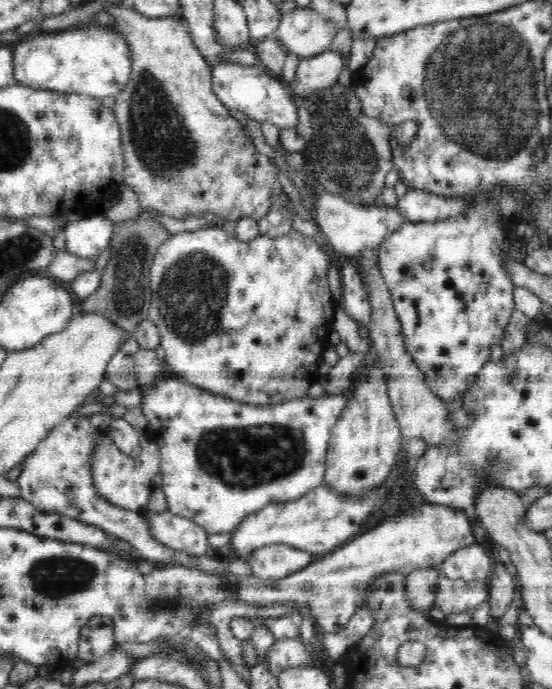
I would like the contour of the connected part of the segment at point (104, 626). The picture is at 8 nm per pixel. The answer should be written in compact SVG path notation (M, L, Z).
M92 616L82 626L78 641L78 658L92 664L98 662L115 645L114 625L108 616Z

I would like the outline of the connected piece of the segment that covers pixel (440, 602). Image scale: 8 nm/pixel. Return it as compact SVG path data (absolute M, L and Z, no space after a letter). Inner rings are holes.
M442 574L437 588L436 602L432 608L437 607L445 617L466 611L473 613L482 602L490 600L490 590L486 588L485 581L476 585L462 580L450 580Z

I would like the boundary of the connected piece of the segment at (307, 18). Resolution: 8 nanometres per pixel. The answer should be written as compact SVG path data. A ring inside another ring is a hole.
M310 6L296 7L292 12L284 13L276 30L278 39L288 53L300 59L330 49L336 33L334 23L322 18Z

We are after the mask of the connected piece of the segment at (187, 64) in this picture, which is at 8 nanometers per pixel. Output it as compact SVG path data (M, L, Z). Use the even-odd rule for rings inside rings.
M112 5L107 8L107 11L114 18L114 29L126 37L131 49L131 62L133 63L131 80L124 90L115 96L114 111L121 131L121 147L125 158L124 185L128 186L128 189L132 189L138 196L141 210L157 211L174 218L184 218L186 214L195 215L198 212L209 212L216 214L221 219L236 222L244 217L260 220L272 207L278 206L284 194L278 178L278 168L265 155L261 155L256 150L252 137L246 135L246 130L241 122L232 118L226 105L216 97L212 89L212 65L206 63L200 55L200 51L196 49L188 25L181 18L176 17L148 18L134 9L129 9L126 5Z

